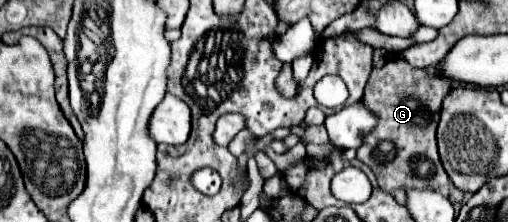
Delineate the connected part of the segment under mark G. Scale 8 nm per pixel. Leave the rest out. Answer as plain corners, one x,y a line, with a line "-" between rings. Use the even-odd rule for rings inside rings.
398,58
386,62
380,70
370,74
364,90
364,104
378,116
378,126
374,132
370,132
364,138
364,144
356,150
356,158
366,166
370,166
382,190
390,192
394,188
412,188
412,186
430,188
430,190
438,190
442,186
452,188
450,178
440,164
436,148
436,126
440,120
440,104
448,92
450,92
450,80
438,76
436,68
420,70

